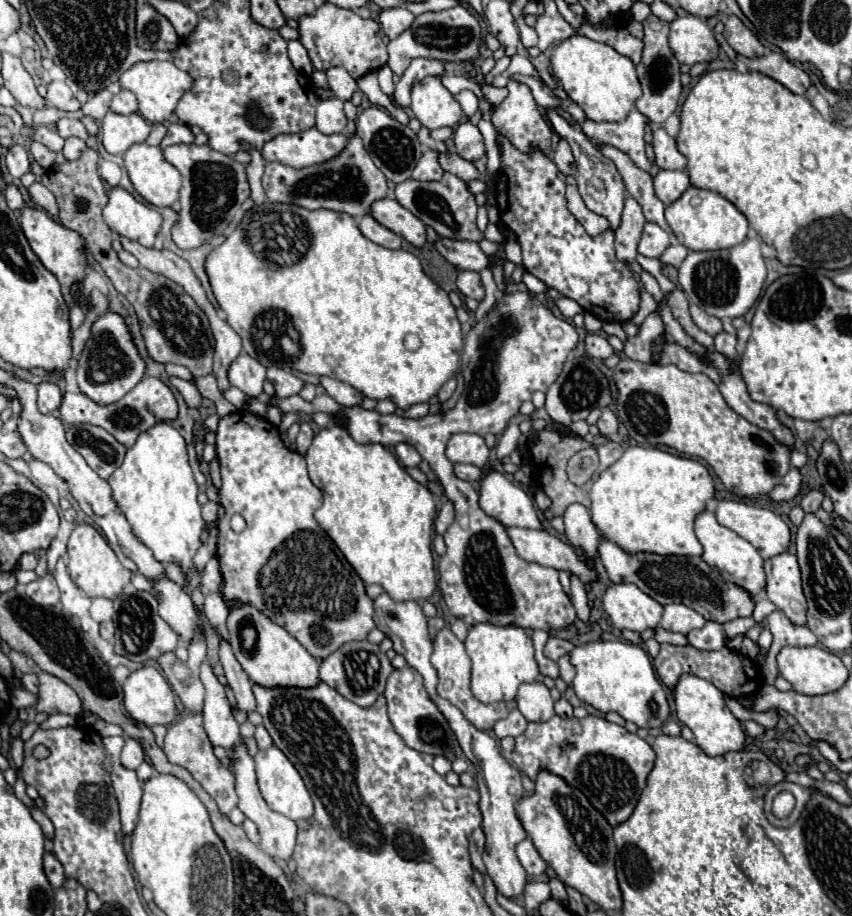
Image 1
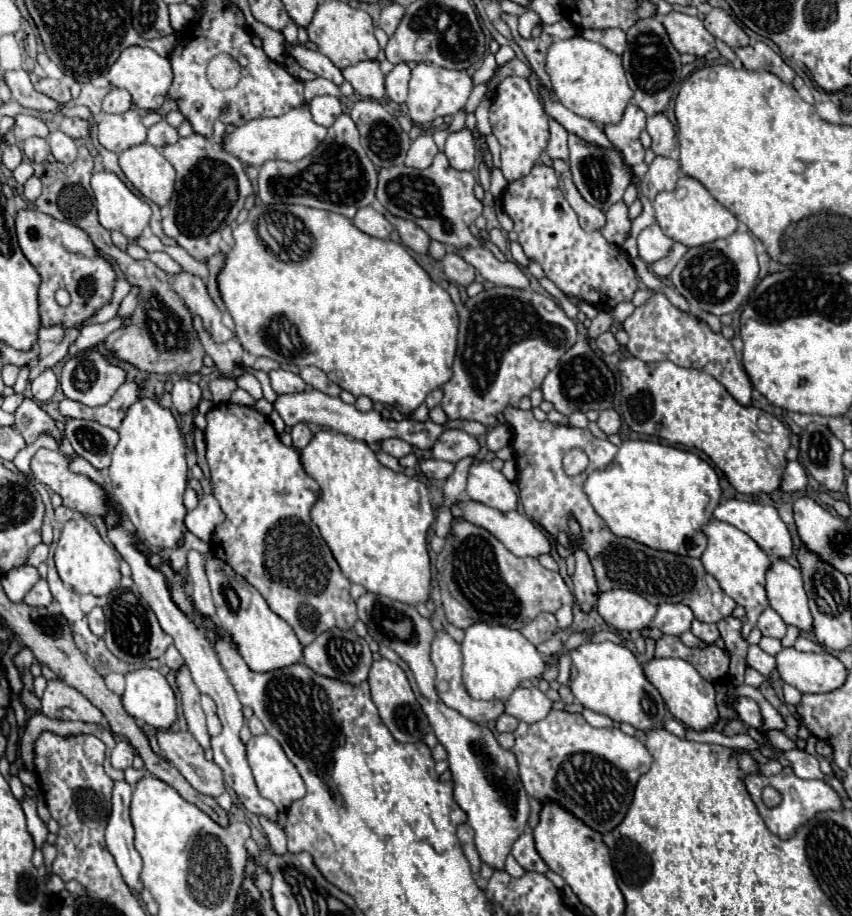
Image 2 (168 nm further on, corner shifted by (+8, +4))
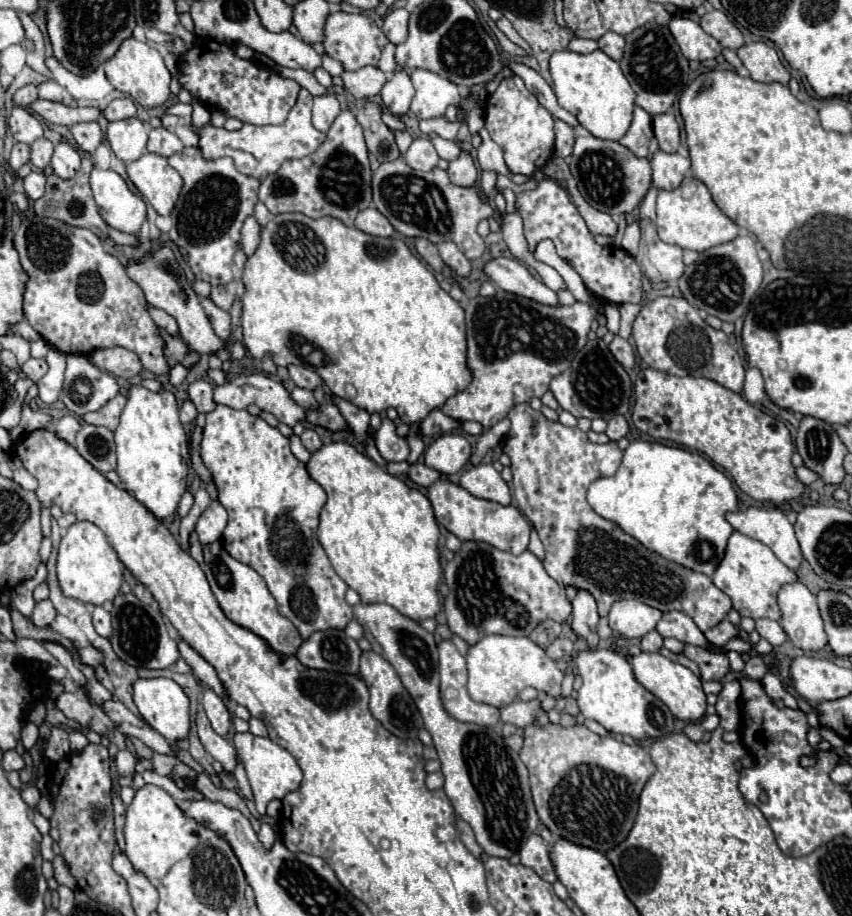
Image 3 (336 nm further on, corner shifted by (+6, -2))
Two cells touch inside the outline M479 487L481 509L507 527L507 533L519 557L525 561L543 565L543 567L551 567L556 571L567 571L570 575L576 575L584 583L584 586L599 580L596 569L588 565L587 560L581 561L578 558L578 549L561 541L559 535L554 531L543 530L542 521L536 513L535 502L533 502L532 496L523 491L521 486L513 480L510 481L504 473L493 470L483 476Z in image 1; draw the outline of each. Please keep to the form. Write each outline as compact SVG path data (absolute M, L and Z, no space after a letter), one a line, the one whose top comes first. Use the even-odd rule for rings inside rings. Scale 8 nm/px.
M496 470L483 476L480 482L479 504L481 509L502 523L504 527L520 527L524 529L543 530L542 521L536 513L537 507L532 496L523 491L521 486L510 481L504 473Z
M508 527L507 533L516 553L525 561L535 562L556 571L567 571L588 585L598 581L598 573L587 560L578 558L578 549L561 541L554 531Z

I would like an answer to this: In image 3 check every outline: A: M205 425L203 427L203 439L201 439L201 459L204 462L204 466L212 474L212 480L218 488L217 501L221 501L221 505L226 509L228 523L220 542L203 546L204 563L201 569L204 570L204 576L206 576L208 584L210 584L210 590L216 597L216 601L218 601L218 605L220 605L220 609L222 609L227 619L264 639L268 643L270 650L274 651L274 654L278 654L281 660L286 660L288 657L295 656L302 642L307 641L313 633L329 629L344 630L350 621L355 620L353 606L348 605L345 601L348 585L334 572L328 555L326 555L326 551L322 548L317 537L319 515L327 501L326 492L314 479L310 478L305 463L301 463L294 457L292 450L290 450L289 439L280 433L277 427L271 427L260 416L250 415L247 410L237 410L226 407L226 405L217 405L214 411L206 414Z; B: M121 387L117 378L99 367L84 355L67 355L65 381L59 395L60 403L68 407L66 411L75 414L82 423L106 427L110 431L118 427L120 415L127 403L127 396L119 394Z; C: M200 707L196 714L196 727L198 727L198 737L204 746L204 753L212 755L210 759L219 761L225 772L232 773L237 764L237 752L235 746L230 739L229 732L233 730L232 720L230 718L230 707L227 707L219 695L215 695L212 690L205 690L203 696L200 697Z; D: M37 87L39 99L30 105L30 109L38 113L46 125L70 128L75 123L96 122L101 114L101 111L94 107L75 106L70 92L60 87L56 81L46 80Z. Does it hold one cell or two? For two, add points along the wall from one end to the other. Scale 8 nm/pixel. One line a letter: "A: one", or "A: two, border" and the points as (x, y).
A: two, border (220, 542), (229, 554), (247, 564), (265, 582), (277, 610), (293, 625), (303, 640)
B: two, border (118, 394), (110, 398), (100, 408), (85, 412), (80, 418)
C: two, border (201, 707), (209, 720), (211, 728), (217, 734), (227, 737)
D: two, border (39, 99), (46, 98), (55, 102), (73, 105)

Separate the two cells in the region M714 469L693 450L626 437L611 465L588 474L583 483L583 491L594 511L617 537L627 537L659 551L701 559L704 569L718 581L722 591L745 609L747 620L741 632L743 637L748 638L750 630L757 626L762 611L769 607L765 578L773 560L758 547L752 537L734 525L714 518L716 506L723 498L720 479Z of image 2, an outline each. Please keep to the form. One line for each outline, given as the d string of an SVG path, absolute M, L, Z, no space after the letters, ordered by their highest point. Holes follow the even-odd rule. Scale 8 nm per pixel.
M626 437L611 465L588 474L583 491L617 537L701 559L708 546L703 527L715 519L713 513L723 498L714 469L693 450Z
M712 519L707 525L704 525L703 531L708 539L708 546L701 558L704 569L718 581L726 595L732 597L737 605L745 609L747 620L743 623L741 632L743 637L748 638L750 630L757 626L757 620L762 611L769 607L765 578L773 560L758 547L752 537L730 523Z

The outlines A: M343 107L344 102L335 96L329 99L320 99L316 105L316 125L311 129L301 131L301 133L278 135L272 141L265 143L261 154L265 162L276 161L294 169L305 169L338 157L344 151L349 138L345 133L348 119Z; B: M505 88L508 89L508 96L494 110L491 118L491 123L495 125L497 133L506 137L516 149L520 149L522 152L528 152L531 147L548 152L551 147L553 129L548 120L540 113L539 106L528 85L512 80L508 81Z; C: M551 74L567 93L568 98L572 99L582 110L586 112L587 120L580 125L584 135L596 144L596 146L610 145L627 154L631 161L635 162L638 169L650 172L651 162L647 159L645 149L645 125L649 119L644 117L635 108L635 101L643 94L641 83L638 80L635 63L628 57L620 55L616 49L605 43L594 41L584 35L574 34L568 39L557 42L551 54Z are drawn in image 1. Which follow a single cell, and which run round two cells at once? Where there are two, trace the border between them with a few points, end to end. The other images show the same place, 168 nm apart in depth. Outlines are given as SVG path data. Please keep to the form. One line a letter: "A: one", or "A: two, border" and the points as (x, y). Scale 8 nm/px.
A: two, border (314, 126), (324, 134), (344, 132)
B: one
C: two, border (634, 108), (619, 121), (587, 120)

